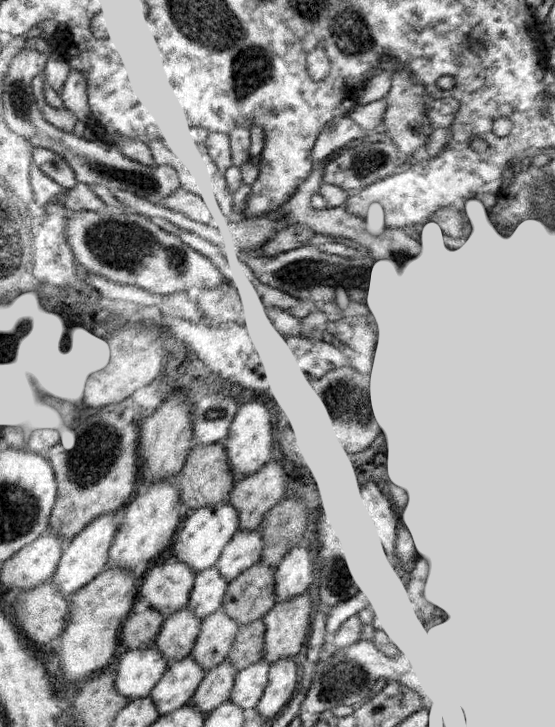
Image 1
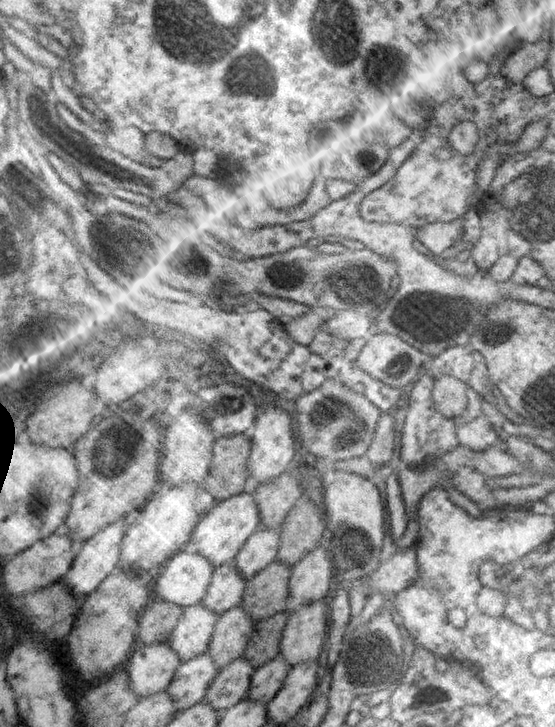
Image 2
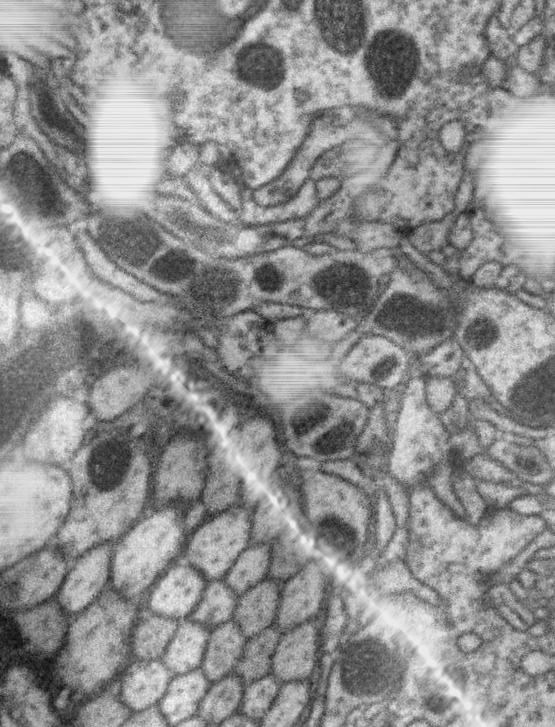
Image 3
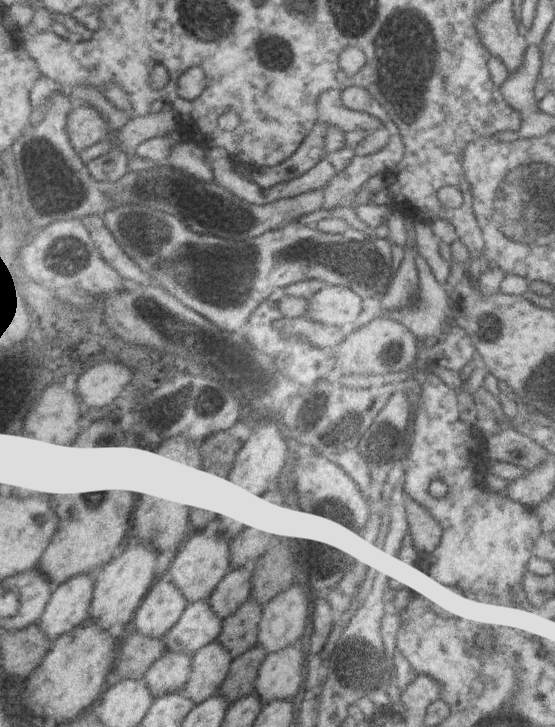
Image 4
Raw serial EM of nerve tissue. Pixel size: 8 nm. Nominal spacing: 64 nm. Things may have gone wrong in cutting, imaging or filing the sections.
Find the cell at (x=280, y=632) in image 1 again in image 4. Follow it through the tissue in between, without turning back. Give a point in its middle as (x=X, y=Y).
(x=281, y=677)

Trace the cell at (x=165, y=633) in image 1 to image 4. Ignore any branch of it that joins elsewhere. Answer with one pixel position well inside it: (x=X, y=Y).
(x=170, y=675)

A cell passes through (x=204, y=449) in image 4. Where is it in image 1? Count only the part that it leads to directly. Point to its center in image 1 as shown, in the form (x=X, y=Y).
(x=205, y=481)

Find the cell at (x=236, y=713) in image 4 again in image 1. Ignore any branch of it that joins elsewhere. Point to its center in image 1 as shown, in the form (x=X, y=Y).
(x=250, y=685)

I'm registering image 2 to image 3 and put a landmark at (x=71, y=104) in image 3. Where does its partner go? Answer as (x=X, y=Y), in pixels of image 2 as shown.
(x=68, y=115)

